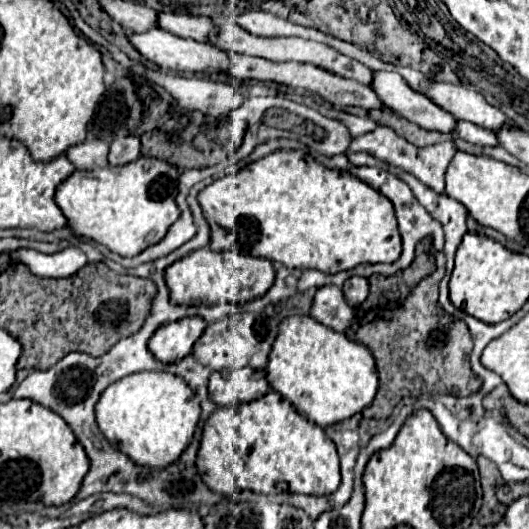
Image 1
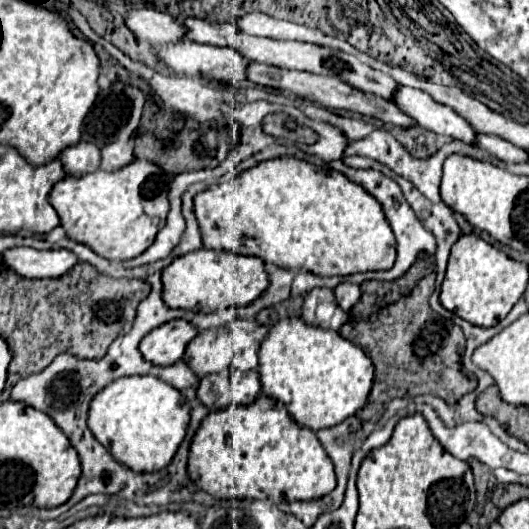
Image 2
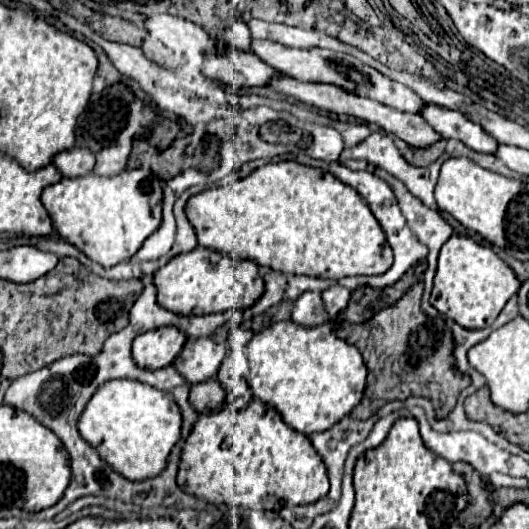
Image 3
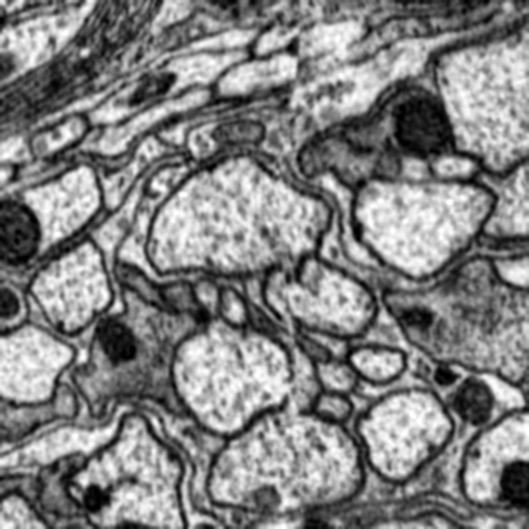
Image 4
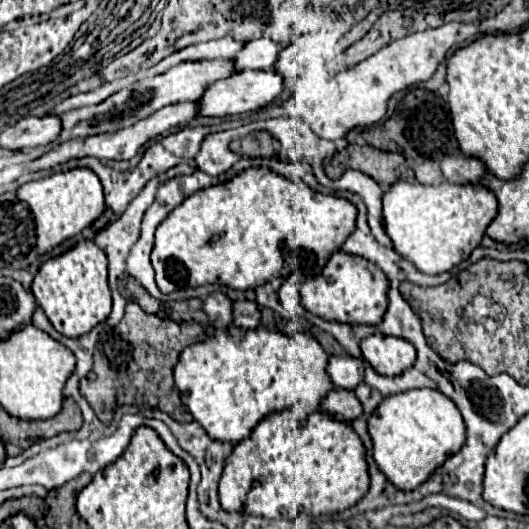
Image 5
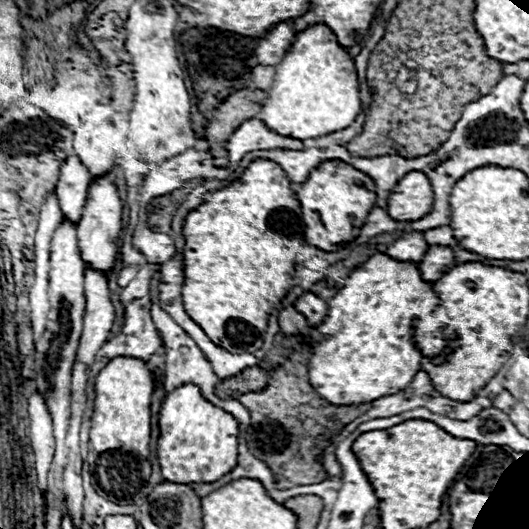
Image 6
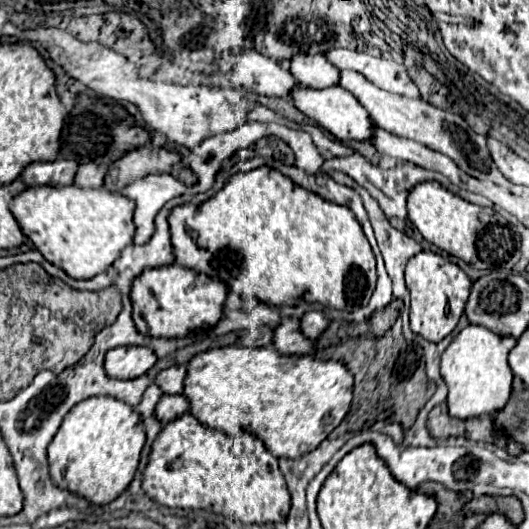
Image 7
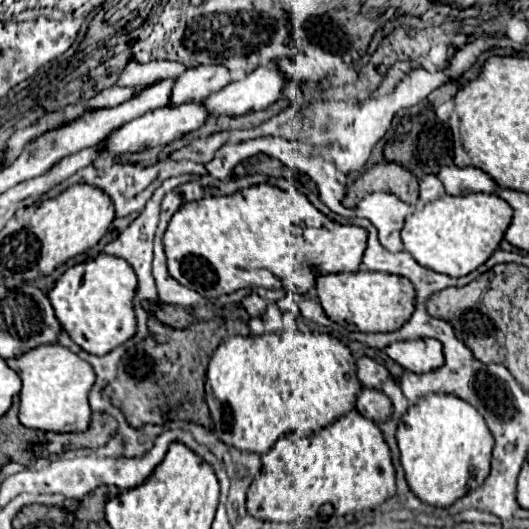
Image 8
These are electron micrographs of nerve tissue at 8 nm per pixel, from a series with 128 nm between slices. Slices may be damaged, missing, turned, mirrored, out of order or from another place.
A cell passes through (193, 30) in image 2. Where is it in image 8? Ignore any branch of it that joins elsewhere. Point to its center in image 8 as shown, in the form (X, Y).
(198, 84)

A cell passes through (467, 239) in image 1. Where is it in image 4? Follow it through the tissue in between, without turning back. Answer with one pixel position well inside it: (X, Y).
(71, 288)

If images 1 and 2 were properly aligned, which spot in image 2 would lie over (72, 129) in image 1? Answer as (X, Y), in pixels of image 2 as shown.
(72, 129)

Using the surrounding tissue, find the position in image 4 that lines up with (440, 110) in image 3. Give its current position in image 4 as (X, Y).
(92, 112)

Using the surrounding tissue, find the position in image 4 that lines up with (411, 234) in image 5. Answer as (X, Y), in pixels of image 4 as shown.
(399, 241)

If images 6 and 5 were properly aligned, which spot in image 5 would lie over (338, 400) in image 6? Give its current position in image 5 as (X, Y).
(185, 390)

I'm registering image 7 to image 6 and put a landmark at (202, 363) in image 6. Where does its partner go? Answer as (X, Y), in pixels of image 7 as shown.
(398, 263)

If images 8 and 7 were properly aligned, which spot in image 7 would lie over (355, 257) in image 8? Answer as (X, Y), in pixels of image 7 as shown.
(176, 250)

